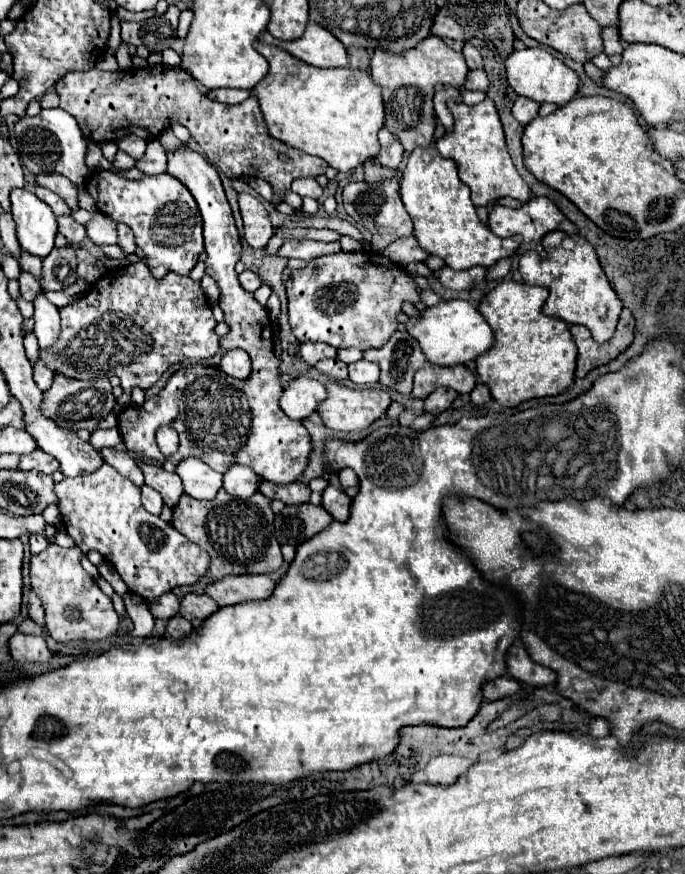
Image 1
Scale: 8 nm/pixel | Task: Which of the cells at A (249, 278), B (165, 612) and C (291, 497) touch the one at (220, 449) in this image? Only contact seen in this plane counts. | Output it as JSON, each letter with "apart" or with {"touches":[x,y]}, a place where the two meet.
{"A":{"touches":[243,287]},"B":"apart","C":{"touches":[279,484]}}

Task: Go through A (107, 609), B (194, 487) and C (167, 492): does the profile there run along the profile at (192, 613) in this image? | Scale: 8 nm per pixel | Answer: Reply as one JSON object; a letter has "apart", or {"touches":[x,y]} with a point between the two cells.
{"A":"apart","B":"apart","C":"apart"}

